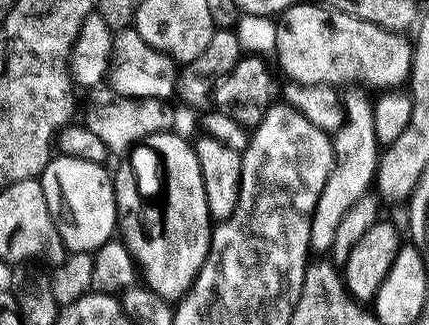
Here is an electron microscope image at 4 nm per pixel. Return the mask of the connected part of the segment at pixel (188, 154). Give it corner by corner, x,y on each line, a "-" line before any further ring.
160,131
146,141
147,146
164,154
162,171
166,176
166,186
162,191
164,216
161,219
144,219
146,199
140,195
138,185
132,177
116,177
112,181
119,238
131,253
143,282
151,291
169,301
179,300
190,290
196,274
206,261
208,248
212,246
214,226
206,205
206,189
195,146
176,134
172,131

